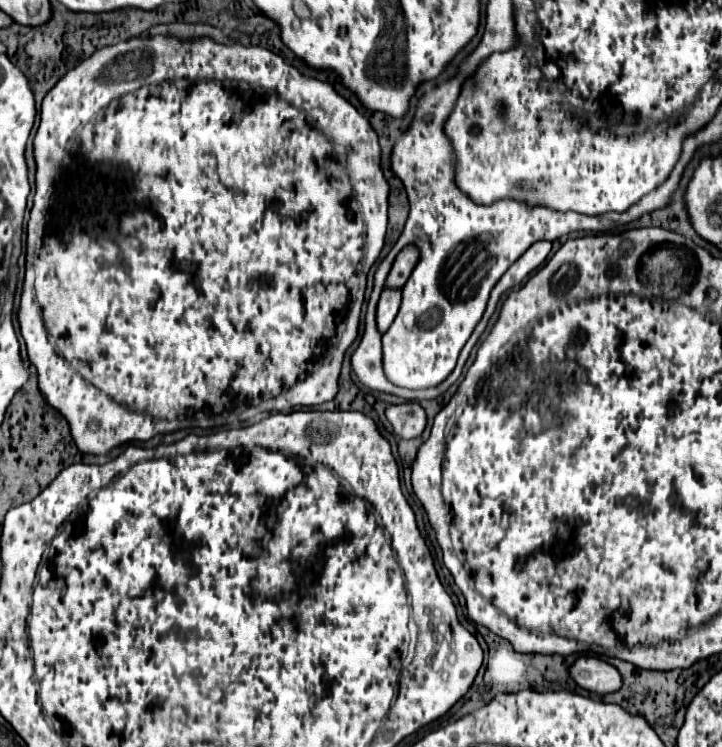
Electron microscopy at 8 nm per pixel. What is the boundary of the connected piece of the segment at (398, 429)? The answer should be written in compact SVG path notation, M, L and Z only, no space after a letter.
M417 402L389 406L385 410L385 416L391 422L395 436L403 440L417 438L425 430L425 410Z

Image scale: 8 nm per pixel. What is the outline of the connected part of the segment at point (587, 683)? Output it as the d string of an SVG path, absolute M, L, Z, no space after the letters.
M579 656L571 668L569 676L585 690L607 694L621 688L621 676L615 666L595 658L595 656Z

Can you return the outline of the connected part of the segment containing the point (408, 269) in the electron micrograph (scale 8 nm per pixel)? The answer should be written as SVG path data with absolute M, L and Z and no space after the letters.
M415 246L403 248L397 254L395 262L393 262L393 268L391 268L391 272L389 272L387 280L385 280L385 288L393 288L393 290L403 288L403 284L407 282L407 278L411 276L411 272L413 272L413 268L417 264L417 258L419 258L419 252L417 252Z

